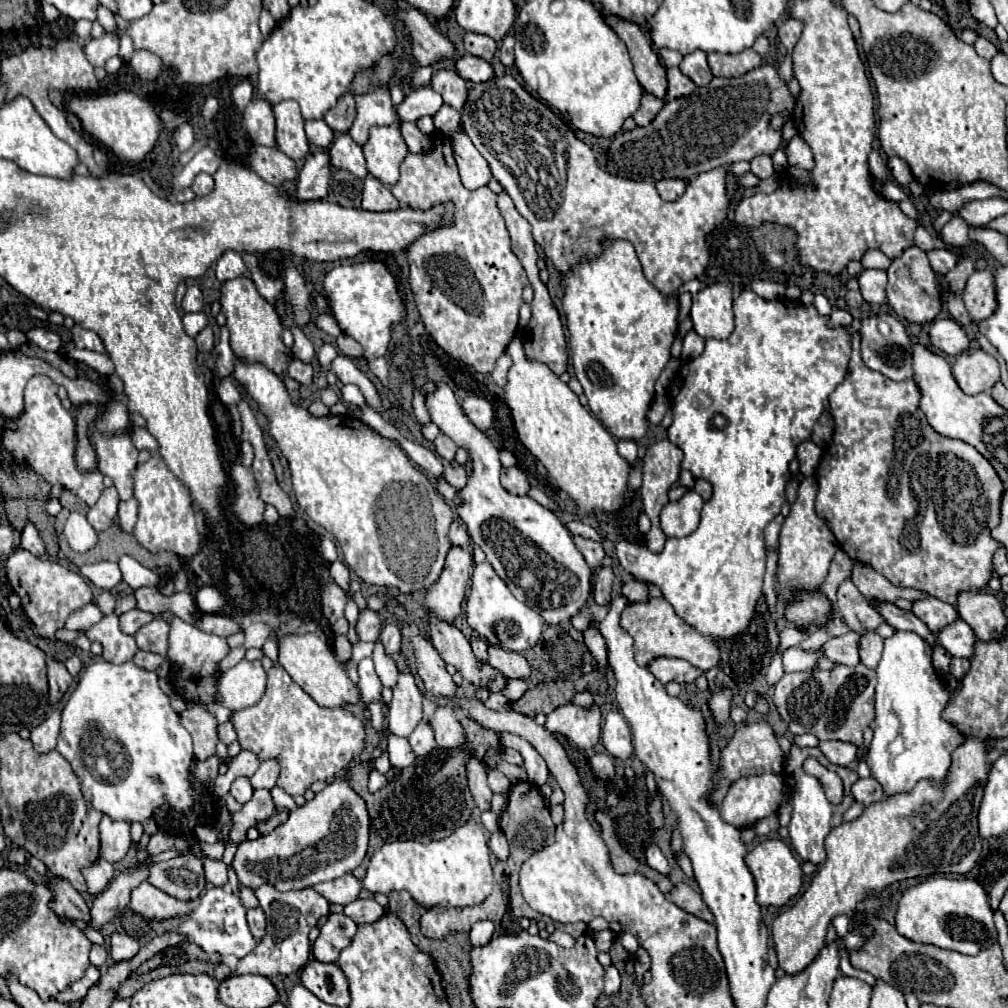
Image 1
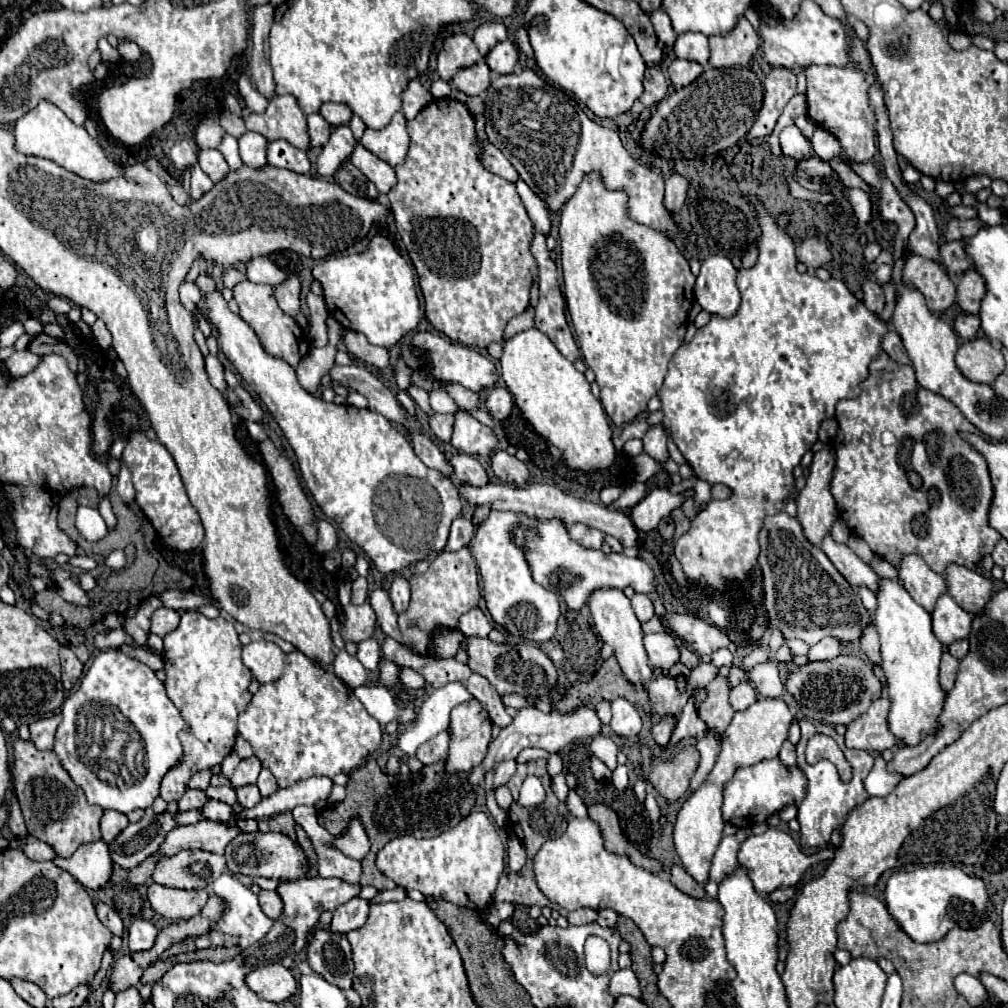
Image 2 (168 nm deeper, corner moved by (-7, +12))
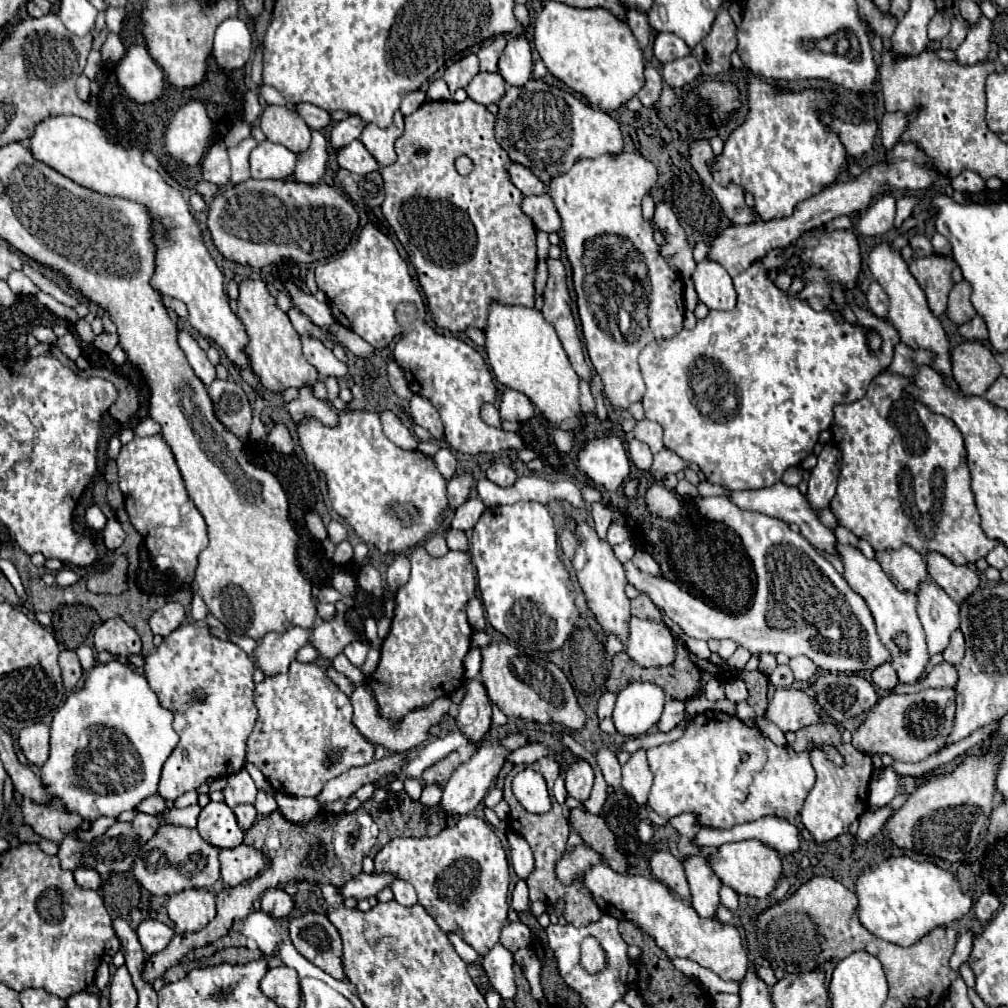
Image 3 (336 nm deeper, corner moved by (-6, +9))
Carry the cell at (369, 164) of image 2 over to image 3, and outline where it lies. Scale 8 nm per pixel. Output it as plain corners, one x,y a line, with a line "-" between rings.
356,139
350,145
344,145
336,151
336,161
342,169
348,169
350,173
358,173
358,175
366,175
370,171
378,171
378,163
376,159
368,153
368,149

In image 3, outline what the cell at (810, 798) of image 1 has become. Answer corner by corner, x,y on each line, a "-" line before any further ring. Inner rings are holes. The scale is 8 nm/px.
832,723
802,727
800,731
796,731
796,741
792,747
796,753
810,751
810,761
812,761
812,767
816,771
816,783
814,783
812,791
808,793
804,807
800,811
804,827
810,831
810,835
814,837
816,843
828,843
828,841
836,839
838,835
848,833
848,827
866,811
868,783
870,783
870,777
874,771
870,755
860,753
852,745
842,743
838,727
-
826,745
834,745
842,753
842,757
844,757
842,767
834,765
828,759
828,755
824,751

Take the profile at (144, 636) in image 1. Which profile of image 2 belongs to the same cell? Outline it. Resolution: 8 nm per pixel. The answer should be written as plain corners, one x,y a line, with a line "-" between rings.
157,608
151,616
151,632
157,636
167,636
169,632
173,632
179,624
179,614
175,610
169,608

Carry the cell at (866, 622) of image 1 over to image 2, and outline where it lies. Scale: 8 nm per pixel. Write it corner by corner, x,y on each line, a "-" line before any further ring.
871,620
871,622
863,628
863,634
861,634
859,644
861,644
863,652
869,656
871,662
875,662
875,664
881,662
881,656
879,656
879,634
877,634
875,620

